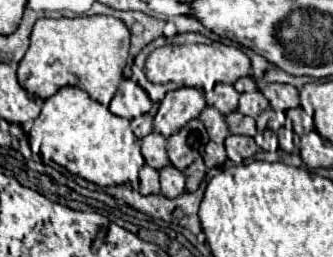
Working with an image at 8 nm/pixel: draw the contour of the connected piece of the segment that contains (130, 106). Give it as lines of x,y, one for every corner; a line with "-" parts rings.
122,79
116,95
110,101
110,111
124,119
134,119
138,115
144,115
152,109
152,101
148,93
132,79

